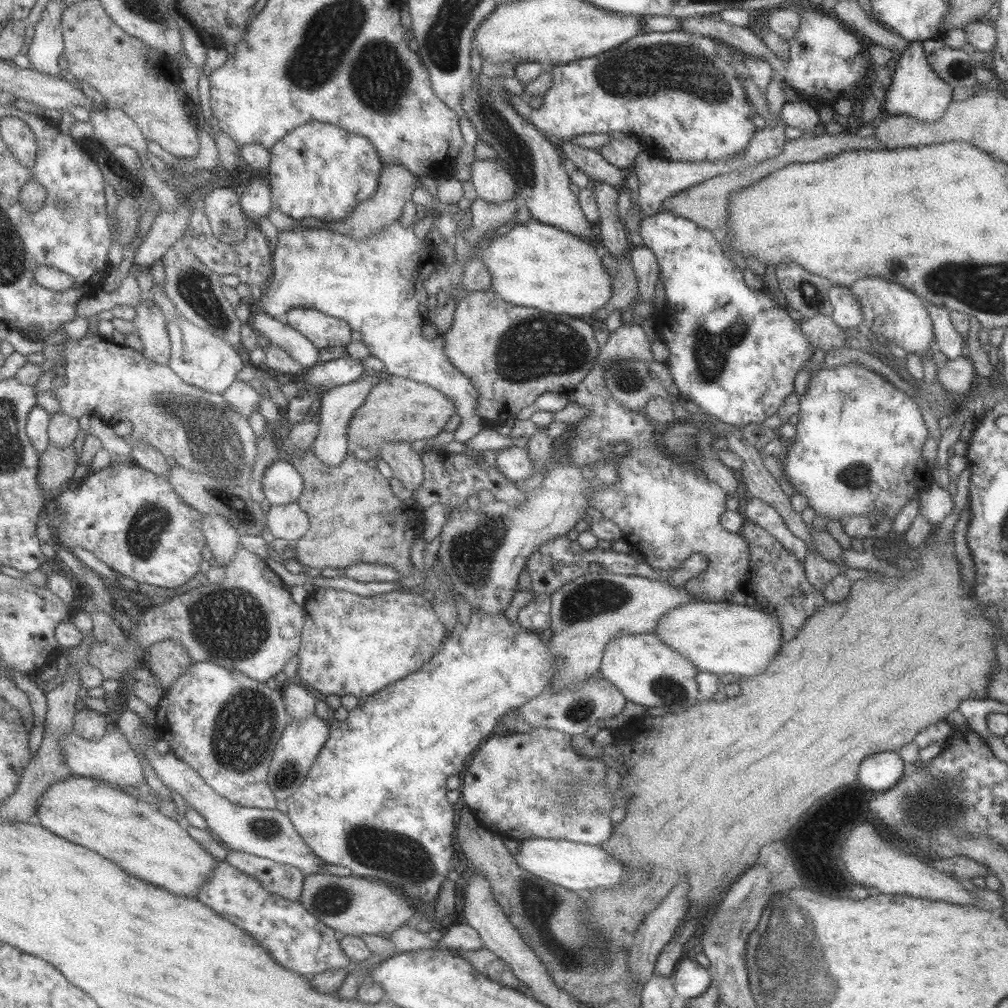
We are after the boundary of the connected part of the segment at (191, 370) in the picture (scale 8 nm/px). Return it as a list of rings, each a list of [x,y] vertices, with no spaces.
[[[177,312],[177,319],[168,321],[168,330],[172,342],[172,359],[168,364],[187,384],[215,394],[223,395],[238,380],[246,362],[231,347],[229,341],[197,327]]]

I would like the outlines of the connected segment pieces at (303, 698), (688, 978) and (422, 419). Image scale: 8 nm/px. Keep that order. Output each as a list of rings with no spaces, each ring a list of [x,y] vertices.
[[[291,680],[283,685],[286,708],[292,720],[307,720],[315,714],[315,706],[320,695],[298,680]]]
[[[683,958],[675,967],[671,983],[676,994],[688,1000],[698,997],[710,986],[710,975],[710,971],[696,961]]]
[[[386,375],[383,382],[373,387],[366,404],[353,416],[352,422],[348,426],[348,437],[352,448],[363,447],[372,453],[376,453],[379,448],[388,442],[413,442],[423,440],[423,438],[434,438],[443,432],[447,420],[455,414],[457,402],[451,401],[441,390],[433,388],[432,385],[425,384],[410,378],[401,376]]]

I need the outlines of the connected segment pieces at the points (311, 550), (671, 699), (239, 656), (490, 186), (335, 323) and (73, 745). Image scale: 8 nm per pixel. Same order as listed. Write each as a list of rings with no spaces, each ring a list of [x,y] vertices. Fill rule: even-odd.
[[[313,446],[299,458],[293,458],[291,461],[305,479],[305,490],[301,493],[298,503],[310,516],[311,523],[309,532],[296,541],[297,560],[303,567],[346,569],[359,563],[388,564],[394,566],[402,576],[408,577],[413,574],[413,542],[421,537],[425,526],[424,510],[418,502],[399,500],[399,496],[393,492],[389,484],[389,479],[376,467],[369,466],[367,461],[357,458],[352,451],[340,465],[334,467],[326,465],[317,456]]]
[[[641,633],[612,637],[602,651],[599,673],[627,701],[647,707],[665,707],[671,713],[679,713],[701,699],[694,677],[697,671],[684,656],[665,646],[654,634]]]
[[[240,540],[239,546],[232,563],[225,569],[225,579],[220,583],[204,582],[181,596],[169,599],[163,605],[154,605],[140,611],[130,607],[125,612],[112,607],[110,615],[126,630],[132,646],[149,650],[157,642],[174,640],[185,646],[195,663],[217,662],[222,667],[248,674],[259,682],[267,682],[269,678],[283,672],[300,651],[307,619],[306,608],[293,602],[290,587],[269,568],[267,562],[257,554],[247,552]]]
[[[477,159],[472,164],[473,176],[470,180],[475,186],[477,196],[490,203],[504,203],[517,196],[519,185],[509,169],[503,168],[494,159]]]
[[[293,308],[286,322],[307,336],[319,348],[349,347],[353,341],[353,330],[345,321],[313,308]]]
[[[118,726],[109,727],[107,735],[99,741],[89,741],[71,731],[61,738],[61,750],[63,750],[65,762],[71,768],[72,775],[105,780],[107,783],[117,784],[124,789],[131,786],[139,789],[144,784],[148,785],[145,768],[143,768],[139,756],[129,745],[129,738],[123,735],[123,731]]]

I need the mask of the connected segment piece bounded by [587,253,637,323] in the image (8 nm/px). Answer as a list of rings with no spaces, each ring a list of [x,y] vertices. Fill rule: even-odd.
[[[603,253],[602,262],[606,272],[612,277],[612,298],[600,308],[599,312],[593,312],[593,315],[587,319],[593,323],[597,320],[605,321],[613,310],[622,311],[633,301],[637,292],[637,276],[633,273],[629,256],[619,258],[617,261],[617,258]]]

